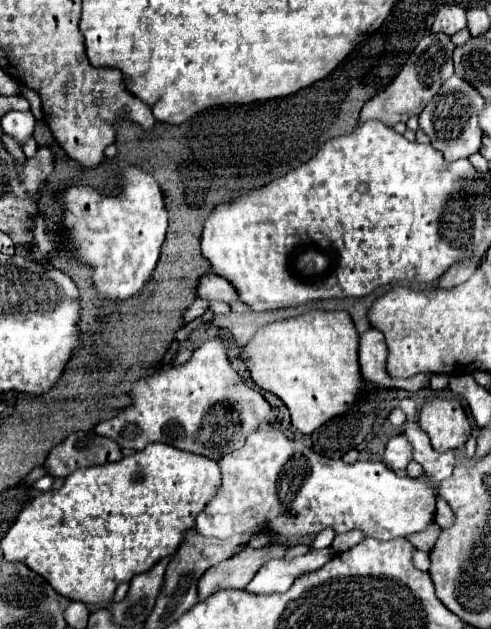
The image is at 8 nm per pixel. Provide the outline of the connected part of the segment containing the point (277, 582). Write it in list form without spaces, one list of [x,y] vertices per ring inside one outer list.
[[[315,549],[305,555],[293,557],[293,559],[271,559],[267,561],[257,575],[251,579],[251,583],[245,587],[251,593],[283,593],[287,591],[293,581],[305,573],[313,573],[321,565],[325,565],[333,555],[333,549]]]

